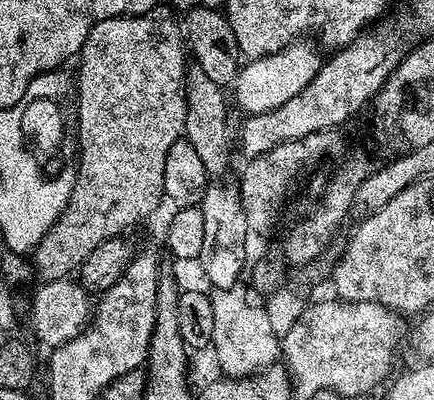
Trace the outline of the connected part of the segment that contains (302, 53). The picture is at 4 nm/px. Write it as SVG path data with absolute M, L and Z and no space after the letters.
M304 42L291 43L278 53L261 59L249 59L241 66L234 80L234 88L236 87L236 103L244 110L245 116L278 109L278 105L290 101L294 93L302 93L302 89L306 89L306 85L314 81L314 77L320 72L322 58L310 44Z

